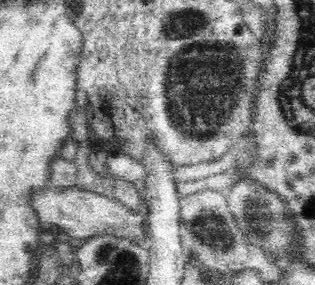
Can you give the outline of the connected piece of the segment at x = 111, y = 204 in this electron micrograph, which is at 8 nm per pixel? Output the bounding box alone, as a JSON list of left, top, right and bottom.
[32,187,150,247]

